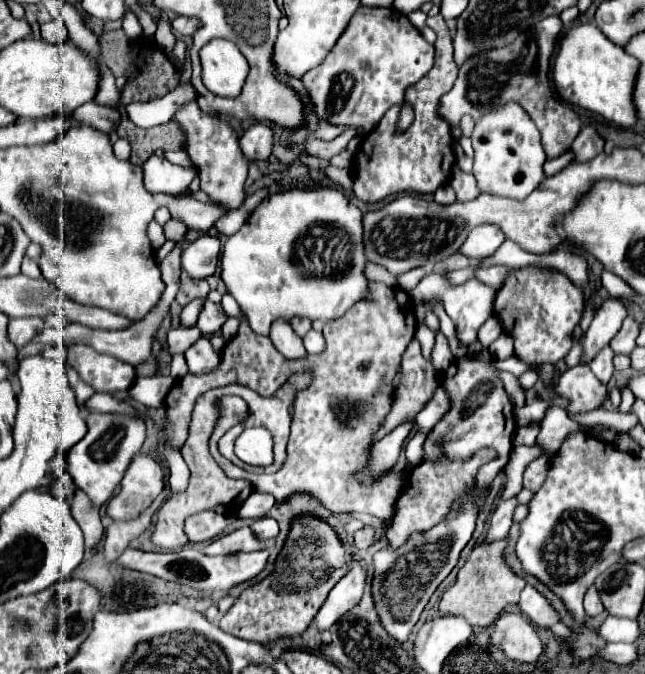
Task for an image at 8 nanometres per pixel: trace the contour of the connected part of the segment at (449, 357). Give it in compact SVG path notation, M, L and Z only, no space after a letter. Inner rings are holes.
M436 332L436 342L434 342L434 350L432 350L432 366L438 372L444 372L452 360L454 360L454 354L448 346L448 338L442 332Z

